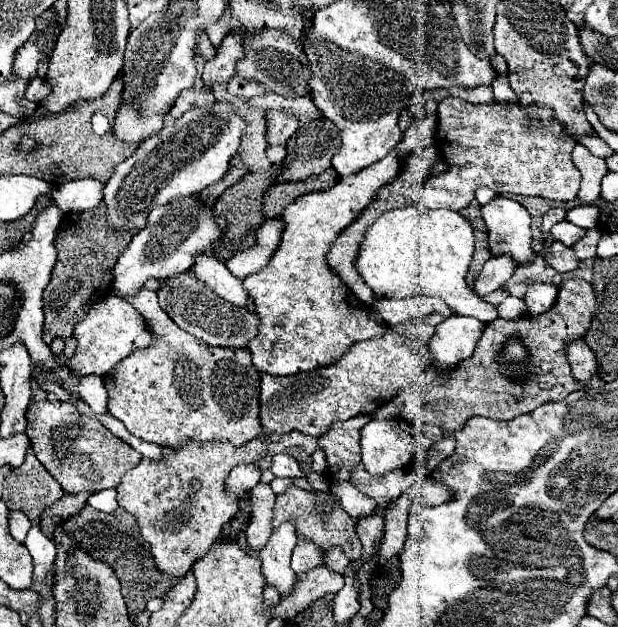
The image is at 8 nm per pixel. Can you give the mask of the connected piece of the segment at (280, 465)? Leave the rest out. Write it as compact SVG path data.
M285 453L273 455L271 471L273 471L273 475L277 475L277 477L303 477L301 465L299 465L293 457L289 457L289 455L285 455Z

